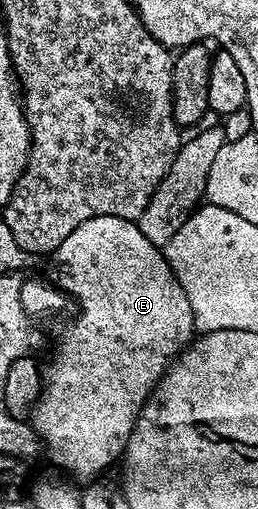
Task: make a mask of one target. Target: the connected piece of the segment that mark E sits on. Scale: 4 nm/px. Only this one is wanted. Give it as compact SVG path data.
M93 216L85 220L85 224L77 224L77 228L73 228L73 232L69 232L69 236L65 236L65 240L61 240L61 244L50 254L49 262L55 265L54 285L70 295L72 299L79 298L79 315L76 316L75 323L59 338L59 347L56 348L55 359L51 362L51 374L49 370L49 381L33 410L33 415L35 414L33 425L42 445L46 449L47 446L51 449L57 465L64 466L65 469L72 470L75 474L80 474L81 477L87 478L86 480L91 480L102 475L99 474L102 470L109 469L115 461L118 463L124 457L129 436L133 432L136 420L139 419L139 413L143 411L143 406L151 397L151 391L196 337L193 308L189 308L189 296L185 296L185 288L181 288L177 276L171 270L171 265L167 263L166 253L160 247L151 244L130 218Z

